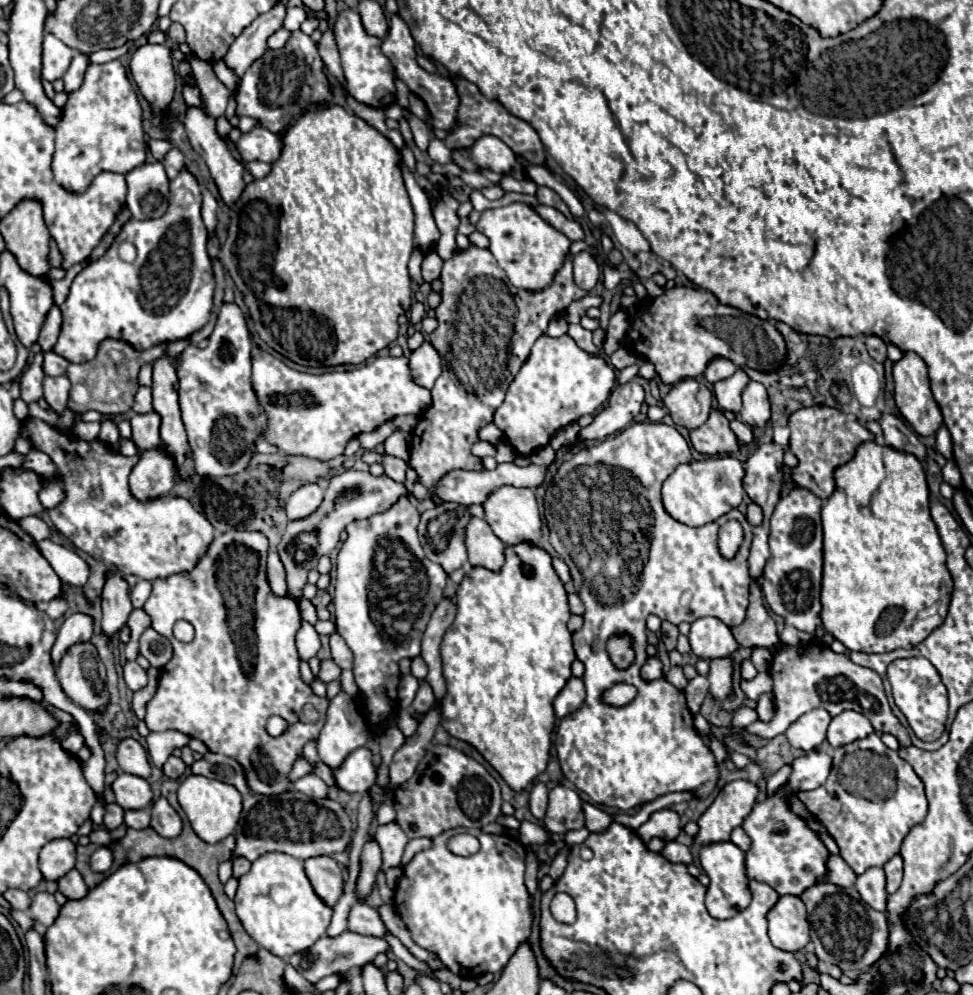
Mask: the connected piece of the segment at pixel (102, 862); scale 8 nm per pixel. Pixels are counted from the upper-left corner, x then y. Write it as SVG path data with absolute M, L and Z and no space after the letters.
M100 846L94 854L92 854L92 870L94 872L106 872L112 866L112 850L110 846Z

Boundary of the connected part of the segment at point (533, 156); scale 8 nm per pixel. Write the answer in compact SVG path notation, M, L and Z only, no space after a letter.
M452 78L454 86L456 86L456 92L458 92L458 98L460 98L460 104L456 108L456 122L450 130L450 134L446 136L446 146L450 150L468 150L472 148L472 144L480 138L480 136L496 136L500 140L504 140L504 144L508 144L514 154L522 156L528 164L534 164L534 166L544 166L546 164L546 152L544 152L544 146L538 138L538 132L524 120L516 118L514 114L510 114L498 100L488 100L478 88L476 84L464 80L464 78Z

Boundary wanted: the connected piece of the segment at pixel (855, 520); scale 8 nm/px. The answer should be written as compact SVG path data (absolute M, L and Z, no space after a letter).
M876 442L862 444L856 450L856 456L844 464L842 468L836 470L836 490L828 498L826 506L822 506L822 528L823 528L823 572L822 572L822 592L820 592L820 620L822 628L832 634L836 640L840 640L848 650L856 652L866 652L866 654L880 654L880 652L890 652L896 648L912 648L920 644L934 628L938 628L948 612L950 596L952 596L952 576L946 568L946 552L938 534L936 524L932 522L930 508L928 508L928 484L926 484L926 474L916 460L916 456L898 452L888 446L880 446Z

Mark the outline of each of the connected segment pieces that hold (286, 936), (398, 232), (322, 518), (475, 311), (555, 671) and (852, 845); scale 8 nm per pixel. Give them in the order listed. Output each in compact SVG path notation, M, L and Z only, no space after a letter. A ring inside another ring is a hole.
M268 852L252 862L250 872L238 880L234 904L244 930L262 948L282 958L310 948L326 934L332 918L332 908L328 908L310 886L304 862L282 852Z
M336 104L318 108L314 112L306 112L294 126L286 130L286 136L282 136L282 144L282 154L272 164L272 172L262 180L250 182L240 200L234 204L230 214L228 240L218 252L218 258L226 264L226 270L234 278L236 288L244 292L244 304L248 306L256 332L270 348L302 366L322 368L340 364L360 364L396 340L398 316L410 308L412 300L408 260L414 248L414 212L408 200L408 192L404 188L404 180L400 176L398 162L402 160L402 156L380 132L376 132L372 126L362 122L362 118L346 112L342 106Z
M346 470L344 474L334 476L334 478L330 480L330 484L328 484L328 490L326 490L326 496L324 496L324 502L320 504L320 508L318 508L312 516L304 518L304 520L292 520L292 522L288 524L288 528L286 528L286 532L284 532L282 540L280 540L280 544L278 544L278 556L280 556L282 564L284 564L286 582L288 582L288 592L286 592L286 596L294 598L296 602L302 598L302 590L304 590L304 586L306 586L306 576L308 576L308 572L310 572L312 568L316 568L320 556L324 556L324 554L328 554L330 550L336 548L336 544L340 542L340 538L338 538L340 532L342 532L350 522L368 518L368 516L372 516L372 514L376 514L376 512L388 508L388 506L394 504L402 494L406 494L404 484L396 484L396 482L394 482L392 478L388 478L388 476L378 476L378 478L376 478L376 476L372 476L370 472L358 472L358 470ZM302 532L314 532L318 544L314 546L314 556L312 556L312 560L298 564L298 562L296 562L296 556L290 554L288 548L290 548L290 542L292 542L298 534L302 534Z
M476 246L464 252L456 252L450 260L446 260L440 280L442 280L442 304L436 308L436 318L440 326L430 334L430 342L442 356L442 374L432 388L432 406L424 412L422 418L419 418L413 431L418 438L412 438L410 458L408 458L408 466L416 472L416 480L422 482L430 492L434 492L440 478L450 470L456 468L484 470L482 458L472 456L472 444L478 442L478 430L492 422L494 410L502 404L508 384L514 380L520 366L528 358L536 338L546 332L548 322L556 316L562 316L570 302L586 296L586 292L574 284L570 252L566 254L562 268L554 274L552 284L540 292L530 292L520 288L510 290L504 270L498 266L490 250L482 250Z
M516 544L516 546L508 546L506 548L506 562L504 562L500 572L490 572L486 568L472 568L466 574L466 578L462 580L462 584L460 584L460 588L456 592L456 604L458 604L456 620L452 624L452 630L446 632L444 642L442 642L444 678L446 678L446 686L448 686L448 692L446 692L444 700L442 700L442 726L450 736L472 744L486 758L486 762L504 778L504 782L514 792L522 792L546 770L548 756L550 756L550 744L552 744L552 730L554 730L554 722L556 722L552 702L554 702L556 694L564 688L568 678L572 676L570 664L576 660L574 648L572 648L572 640L570 640L570 630L566 626L568 618L570 618L566 590L564 590L558 574L552 568L550 556L542 548L532 546L532 544Z
M870 734L864 740L856 740L852 744L836 748L834 766L828 780L816 790L808 792L798 790L796 796L826 826L828 834L834 838L834 842L840 848L840 856L848 862L848 866L856 874L862 874L872 866L884 866L892 856L896 856L900 852L904 836L910 832L912 826L924 820L928 810L922 780L916 776L912 766L898 756L898 752L884 746L878 734Z

